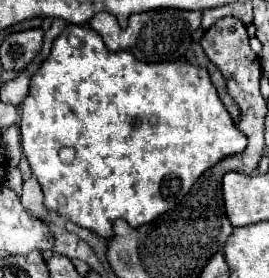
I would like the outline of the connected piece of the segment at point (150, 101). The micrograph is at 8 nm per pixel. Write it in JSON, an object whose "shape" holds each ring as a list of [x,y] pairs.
{"shape":[[[68,25],[60,37],[54,41],[52,51],[48,59],[40,65],[40,69],[30,79],[30,91],[28,97],[22,103],[22,119],[20,119],[20,133],[22,133],[22,149],[30,163],[30,169],[34,171],[42,191],[44,191],[44,203],[48,209],[58,211],[62,217],[68,217],[72,223],[86,227],[106,239],[114,237],[112,223],[116,219],[126,219],[132,227],[140,227],[144,223],[150,223],[158,215],[166,213],[170,207],[174,207],[196,183],[196,179],[216,165],[220,159],[228,155],[242,153],[246,149],[246,137],[242,131],[236,129],[234,121],[230,119],[224,103],[218,97],[216,87],[210,81],[210,75],[206,67],[192,65],[188,61],[172,61],[172,63],[142,63],[128,51],[108,51],[102,37],[88,27],[82,25]]]}

